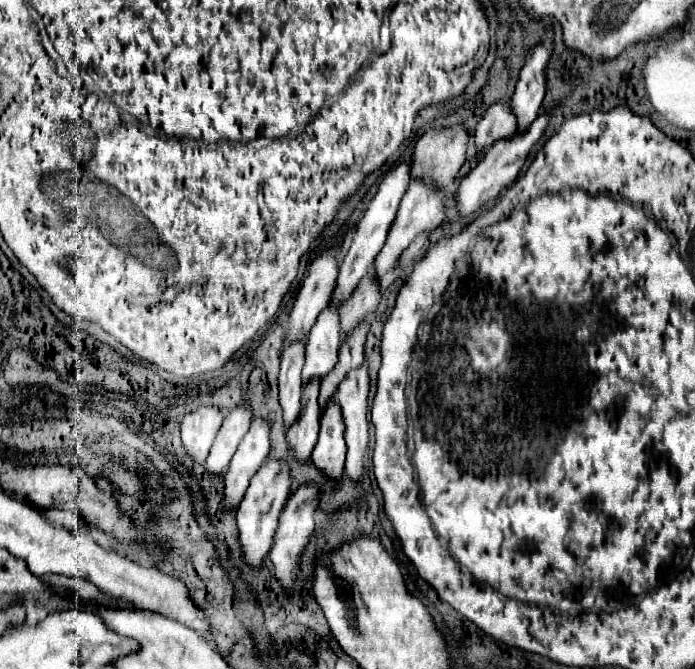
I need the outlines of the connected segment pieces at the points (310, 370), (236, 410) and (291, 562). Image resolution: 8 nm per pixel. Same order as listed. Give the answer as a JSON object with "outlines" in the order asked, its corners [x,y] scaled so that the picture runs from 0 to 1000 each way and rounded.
{"outlines":[[[[472,451],[472,460],[460,466],[455,484],[449,487],[443,517],[440,517],[440,544],[435,553],[435,571],[446,565],[466,565],[472,553],[483,544],[483,529],[489,520],[489,454]]],[[[357,598],[340,604],[331,619],[322,625],[317,646],[308,658],[308,667],[302,673],[302,682],[294,694],[296,706],[305,712],[319,712],[328,703],[328,694],[348,658],[348,652],[357,646],[363,628],[363,616],[357,607]]],[[[440,720],[440,723],[432,723],[414,744],[406,768],[403,768],[403,777],[400,777],[400,792],[397,792],[397,807],[394,807],[394,816],[388,822],[388,840],[394,846],[394,855],[397,855],[397,864],[403,867],[403,873],[409,876],[412,885],[420,885],[423,879],[423,852],[429,852],[429,837],[432,837],[432,828],[435,822],[440,819],[446,801],[452,798],[452,768],[458,762],[458,747],[460,747],[460,732],[455,723],[449,720]]]]}

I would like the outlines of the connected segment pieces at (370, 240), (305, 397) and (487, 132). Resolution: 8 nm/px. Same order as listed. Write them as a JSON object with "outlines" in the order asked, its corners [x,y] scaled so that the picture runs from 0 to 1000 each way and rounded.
{"outlines":[[[[596,230],[581,233],[581,239],[573,242],[573,248],[570,248],[564,257],[558,257],[558,260],[553,263],[553,269],[547,272],[541,293],[535,296],[527,320],[524,320],[521,329],[515,332],[515,344],[512,344],[512,350],[509,350],[509,356],[506,356],[506,368],[501,371],[501,377],[498,377],[498,383],[495,383],[495,389],[492,389],[489,413],[486,413],[486,428],[483,428],[483,433],[481,433],[481,448],[483,448],[483,451],[495,451],[495,448],[504,442],[504,436],[509,433],[509,428],[515,425],[515,419],[529,407],[532,395],[538,392],[538,386],[541,386],[544,377],[550,374],[553,359],[555,359],[555,353],[558,353],[558,347],[561,347],[564,329],[567,329],[567,323],[570,323],[570,311],[576,308],[576,299],[578,299],[578,293],[581,293],[590,269],[593,269],[593,245],[596,245]]],[[[449,568],[449,574],[440,574],[435,583],[435,610],[426,634],[414,643],[414,664],[423,673],[423,682],[429,691],[440,691],[452,673],[455,655],[458,655],[458,622],[460,622],[460,604],[455,598],[460,583],[460,568]]],[[[711,152],[702,158],[699,170],[685,188],[682,206],[685,221],[702,221],[719,206],[731,206],[742,197],[742,173],[737,173],[737,161],[731,152]]]]}

